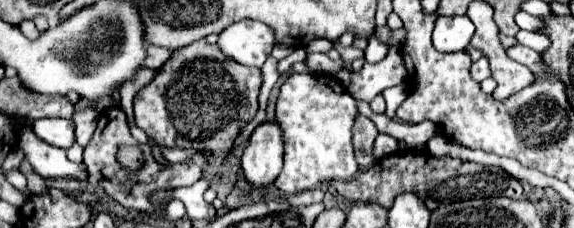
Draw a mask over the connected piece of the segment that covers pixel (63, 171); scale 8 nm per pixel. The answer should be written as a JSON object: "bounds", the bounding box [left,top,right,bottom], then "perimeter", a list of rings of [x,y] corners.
{"bounds":[18,130,88,180],"perimeter":[[[26,130],[20,136],[18,146],[26,154],[26,160],[42,178],[74,178],[88,180],[88,170],[84,164],[70,162],[62,148],[42,142],[32,130]]]}

